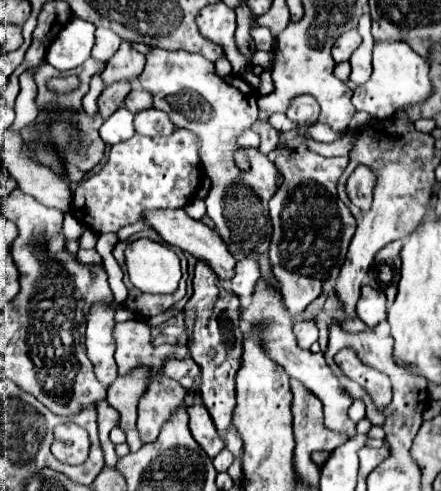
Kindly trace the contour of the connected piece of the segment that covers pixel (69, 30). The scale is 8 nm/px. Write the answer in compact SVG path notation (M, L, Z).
M72 19L46 51L46 61L58 71L80 67L90 59L94 47L94 25L84 19Z

